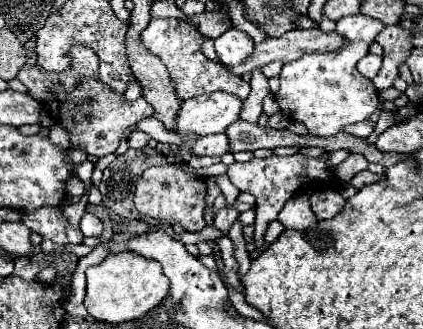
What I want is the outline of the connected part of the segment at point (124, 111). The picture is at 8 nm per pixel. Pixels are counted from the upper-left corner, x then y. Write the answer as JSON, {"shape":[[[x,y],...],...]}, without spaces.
{"shape":[[[76,45],[70,49],[70,55],[72,55],[70,71],[48,73],[38,65],[32,69],[22,67],[18,79],[30,89],[28,93],[46,107],[54,123],[70,131],[72,143],[80,145],[90,155],[104,157],[108,153],[114,153],[126,131],[132,129],[140,119],[150,117],[154,109],[150,109],[150,103],[146,103],[144,97],[136,101],[126,101],[124,95],[106,89],[106,85],[94,79],[94,75],[98,73],[98,57],[88,47]]]}

